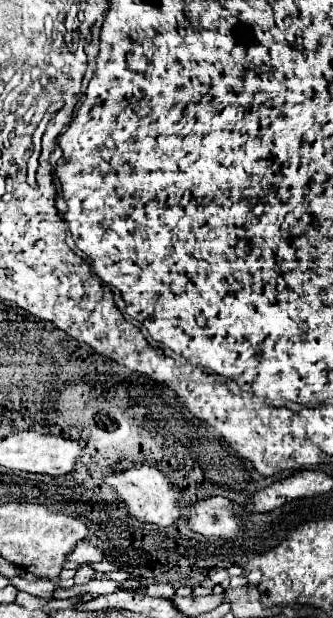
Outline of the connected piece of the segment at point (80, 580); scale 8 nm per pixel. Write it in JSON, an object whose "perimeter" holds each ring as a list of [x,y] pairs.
{"perimeter":[[[81,564],[75,574],[74,582],[76,585],[87,584],[89,580],[93,580],[93,574],[97,574],[97,572],[89,564]]]}

